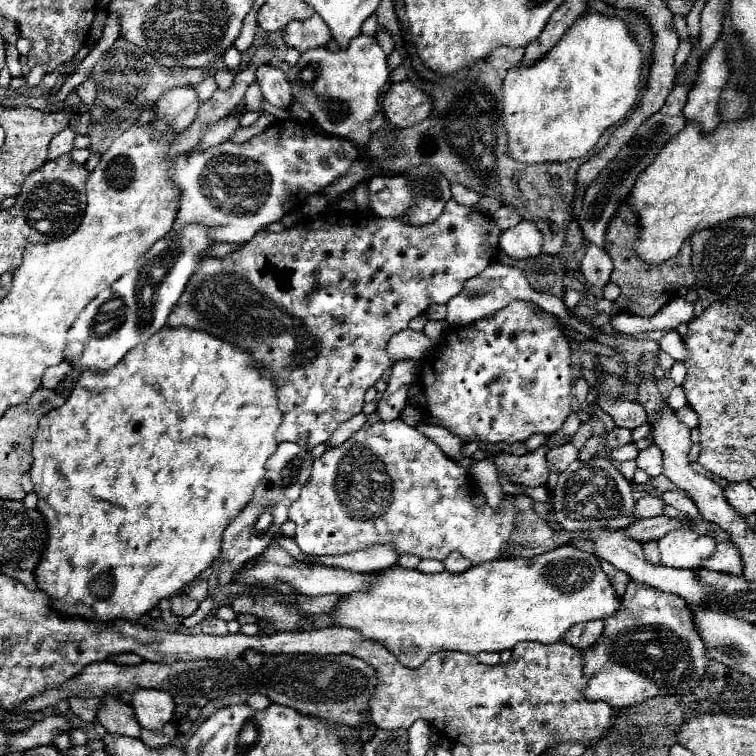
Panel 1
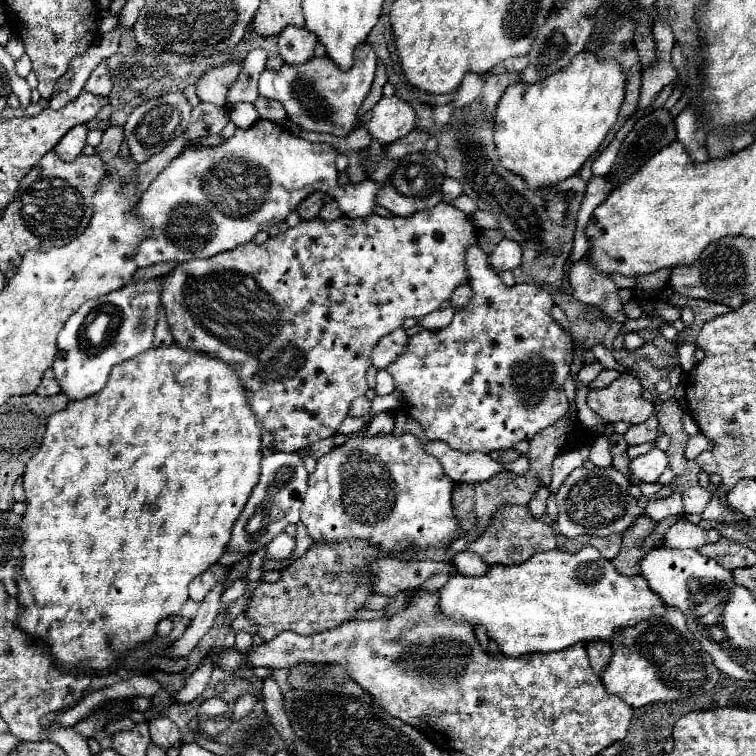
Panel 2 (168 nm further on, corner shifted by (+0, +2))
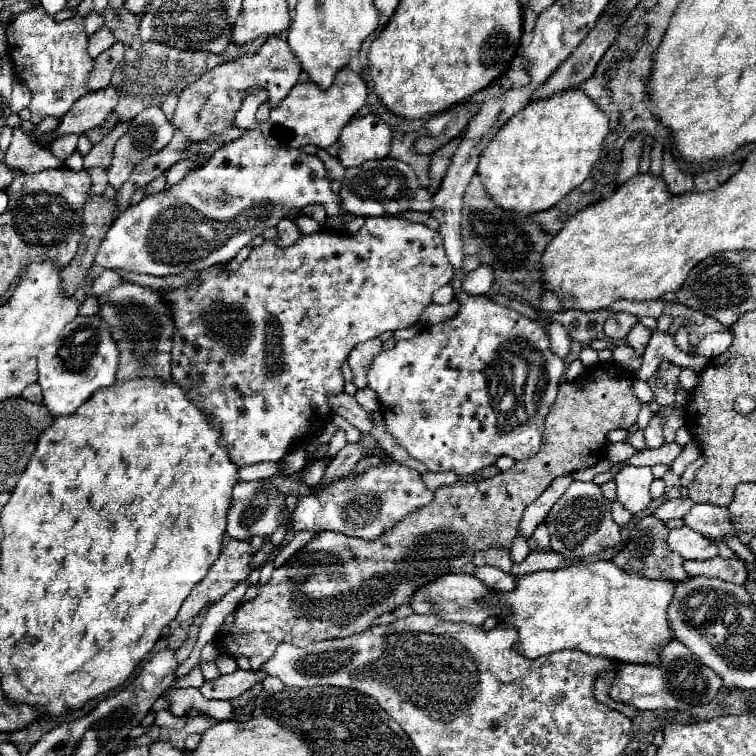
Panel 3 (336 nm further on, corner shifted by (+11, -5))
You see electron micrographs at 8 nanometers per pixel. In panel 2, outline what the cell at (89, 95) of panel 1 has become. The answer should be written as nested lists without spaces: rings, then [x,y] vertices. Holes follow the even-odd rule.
[[[103,60],[103,62],[91,72],[91,78],[87,80],[85,90],[89,90],[91,94],[109,96],[111,88],[113,88],[113,82],[111,82],[111,76],[109,76],[109,70],[107,70],[107,62]]]

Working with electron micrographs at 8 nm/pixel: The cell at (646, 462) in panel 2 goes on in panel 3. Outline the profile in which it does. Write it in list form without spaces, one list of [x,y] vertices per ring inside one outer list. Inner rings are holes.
[[[622,467],[616,473],[616,485],[618,485],[618,501],[632,513],[644,511],[652,497],[650,497],[650,483],[654,481],[654,475],[650,467]]]

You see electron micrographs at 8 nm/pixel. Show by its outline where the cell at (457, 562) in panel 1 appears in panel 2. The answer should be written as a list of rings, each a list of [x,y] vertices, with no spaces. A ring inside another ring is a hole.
[[[463,550],[455,556],[453,564],[457,566],[457,572],[459,574],[467,574],[467,576],[483,576],[491,566],[487,562],[481,560],[479,554],[475,552],[469,552],[469,550]]]

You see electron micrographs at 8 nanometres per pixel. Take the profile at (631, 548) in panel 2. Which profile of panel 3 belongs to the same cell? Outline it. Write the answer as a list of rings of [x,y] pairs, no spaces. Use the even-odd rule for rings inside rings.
[[[654,515],[642,517],[636,527],[630,531],[628,543],[624,549],[620,549],[614,557],[612,563],[616,563],[620,569],[628,571],[628,573],[638,573],[644,575],[648,579],[670,579],[670,581],[684,581],[688,577],[688,573],[684,571],[682,563],[684,559],[676,553],[672,553],[666,545],[666,537],[668,537],[668,529],[664,527],[664,523],[660,519],[656,519]]]

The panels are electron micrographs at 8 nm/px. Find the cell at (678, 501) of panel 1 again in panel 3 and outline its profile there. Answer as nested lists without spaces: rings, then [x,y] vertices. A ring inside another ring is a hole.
[[[694,503],[690,513],[684,515],[684,523],[686,527],[696,529],[718,541],[722,541],[726,535],[736,535],[736,529],[732,529],[730,525],[728,509],[712,503]]]

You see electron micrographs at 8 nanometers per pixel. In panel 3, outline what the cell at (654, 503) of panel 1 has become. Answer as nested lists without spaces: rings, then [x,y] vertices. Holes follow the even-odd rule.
[[[684,497],[670,499],[670,501],[664,501],[660,507],[656,507],[652,511],[652,515],[658,515],[658,519],[662,519],[662,521],[678,519],[678,517],[684,517],[692,505],[694,505],[692,499],[684,499]]]

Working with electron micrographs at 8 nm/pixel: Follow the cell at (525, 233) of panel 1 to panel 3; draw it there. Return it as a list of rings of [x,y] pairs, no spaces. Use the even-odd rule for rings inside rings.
[[[480,265],[478,269],[470,271],[462,283],[462,289],[472,293],[472,295],[486,295],[492,287],[494,279],[492,279],[492,269]]]

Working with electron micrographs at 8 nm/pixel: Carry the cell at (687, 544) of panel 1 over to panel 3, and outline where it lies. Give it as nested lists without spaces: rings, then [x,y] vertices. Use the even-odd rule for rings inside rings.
[[[688,527],[670,529],[666,543],[670,551],[678,553],[682,559],[712,559],[718,555],[718,549],[712,541]]]

